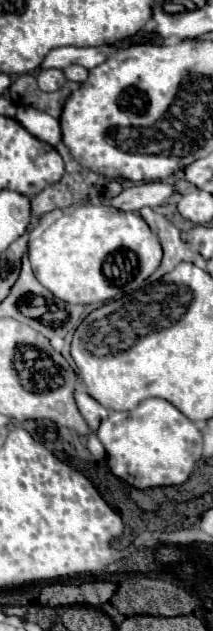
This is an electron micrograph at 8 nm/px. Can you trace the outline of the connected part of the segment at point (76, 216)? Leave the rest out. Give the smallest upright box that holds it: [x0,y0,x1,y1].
[29,204,163,304]

